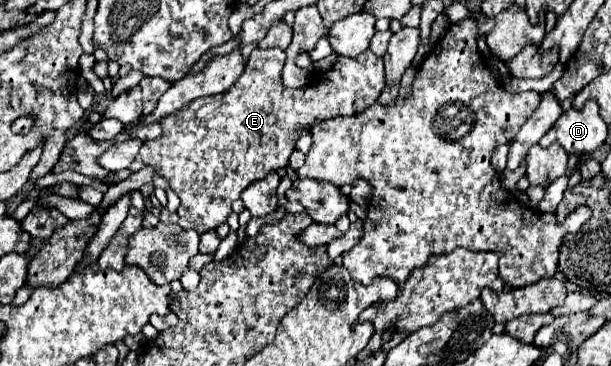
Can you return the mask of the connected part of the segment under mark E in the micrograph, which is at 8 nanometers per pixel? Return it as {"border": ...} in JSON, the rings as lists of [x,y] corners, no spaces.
{"border":[[[254,49],[242,77],[232,85],[230,91],[212,97],[200,97],[188,103],[188,107],[172,113],[160,121],[164,133],[154,141],[146,141],[130,165],[132,171],[138,171],[140,165],[154,165],[160,177],[170,181],[172,191],[180,197],[180,225],[184,229],[194,229],[198,233],[212,231],[218,225],[226,223],[232,213],[232,203],[240,199],[240,193],[252,185],[276,173],[278,169],[288,165],[292,151],[296,149],[296,139],[304,131],[312,131],[312,123],[320,123],[324,119],[332,119],[338,115],[356,115],[376,103],[378,95],[384,89],[384,65],[382,59],[372,55],[372,51],[364,51],[358,57],[338,57],[332,69],[314,71],[310,81],[304,87],[288,89],[282,83],[282,67],[286,63],[286,53],[282,49]]]}

